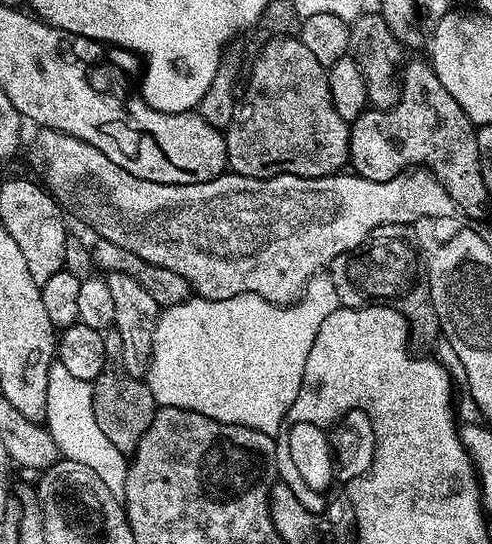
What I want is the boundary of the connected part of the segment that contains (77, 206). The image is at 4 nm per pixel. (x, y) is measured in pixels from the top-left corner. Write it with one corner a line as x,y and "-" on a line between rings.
41,129
39,133
40,135
32,142
32,151
29,152
28,158
34,165
44,169
45,179
43,178
43,181
46,183
46,189
65,211
71,212
73,210
96,233
96,236
110,240
110,244
118,244
118,248
126,248
130,252
134,252
134,256
142,256
142,260
146,260
150,264
158,264
158,268
170,268
170,272
178,272
178,276
185,278
199,297
210,300
230,300
239,294
257,294
276,306
290,306
304,293
304,285
315,274
331,267
332,261
338,256
359,251
367,242
368,237
380,226
408,226
423,218
451,218
457,213
452,197
445,192
442,184
432,175
432,171
423,168
409,169
385,182
366,180
355,172
341,172
325,178
303,178
289,174
273,178
251,178
250,176
225,172
219,178
198,184
158,184
154,180
142,180
138,176
118,168
118,164
114,164
114,160
110,160
110,156
102,156
102,152
98,152
98,148
94,148
94,144
90,144
86,140
63,134
60,130

